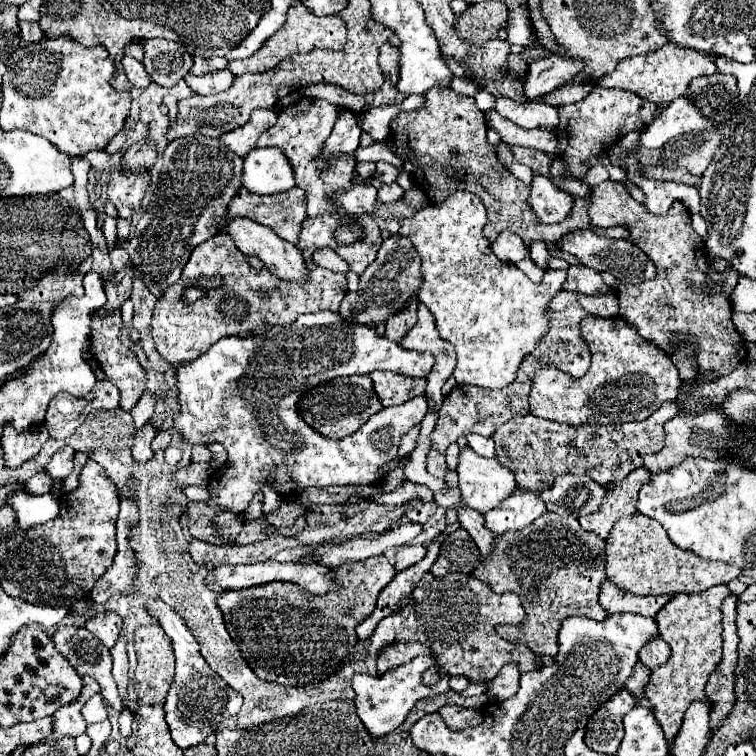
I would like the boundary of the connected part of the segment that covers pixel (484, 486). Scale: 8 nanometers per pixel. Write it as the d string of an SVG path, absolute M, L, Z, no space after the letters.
M469 445L459 453L459 489L467 507L485 513L507 499L515 489L515 477L503 469L495 457L481 457Z

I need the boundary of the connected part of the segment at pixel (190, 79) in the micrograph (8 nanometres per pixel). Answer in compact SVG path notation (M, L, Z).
M229 69L205 73L205 75L199 75L199 77L195 77L193 73L187 73L185 81L197 95L215 95L215 93L227 91L233 85L235 75Z

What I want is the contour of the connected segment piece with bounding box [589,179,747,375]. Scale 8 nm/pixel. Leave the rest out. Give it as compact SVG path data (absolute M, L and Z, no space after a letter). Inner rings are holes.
M603 181L601 185L593 187L591 193L591 207L589 207L589 215L591 215L591 225L597 227L625 227L629 231L629 241L635 243L639 249L643 249L643 253L649 255L649 259L655 263L657 267L657 277L653 281L644 281L640 284L621 283L617 289L617 297L619 297L619 315L627 321L633 323L633 327L639 331L639 335L643 335L647 341L655 343L659 349L663 349L665 353L671 353L671 335L677 331L683 333L691 333L695 337L695 341L699 343L699 355L697 355L697 363L699 363L699 375L703 375L703 371L713 369L719 371L719 375L727 375L731 373L745 357L747 357L747 343L741 339L741 335L735 331L735 325L731 321L731 303L727 299L729 291L735 289L737 281L739 281L739 273L735 269L727 271L727 275L719 275L715 273L715 269L707 263L707 249L703 245L703 239L693 231L691 225L691 213L685 209L685 205L673 203L671 209L667 211L667 215L663 217L655 217L649 211L645 211L645 207L635 201L629 191L617 183L617 181ZM703 281L715 281L715 283L723 283L723 295L701 295L695 291L695 287Z

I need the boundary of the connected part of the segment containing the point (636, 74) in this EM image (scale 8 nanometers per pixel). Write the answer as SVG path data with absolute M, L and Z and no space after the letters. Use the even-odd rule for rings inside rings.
M665 43L663 47L649 51L647 55L637 55L637 57L629 57L625 61L621 61L619 67L615 67L615 71L611 75L605 75L597 85L627 89L657 105L671 103L673 99L685 95L685 91L689 89L689 83L695 77L717 73L715 59L717 59L715 53L699 53L695 49L685 49L675 43Z

